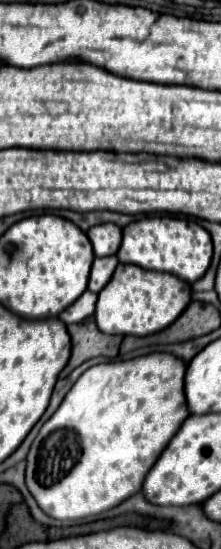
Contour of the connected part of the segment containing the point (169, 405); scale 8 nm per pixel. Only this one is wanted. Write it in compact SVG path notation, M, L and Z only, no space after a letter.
M152 353L130 361L100 363L80 375L56 413L42 425L26 457L26 487L48 517L84 519L104 513L140 491L148 469L188 417L184 413L184 369L186 365L174 355Z

